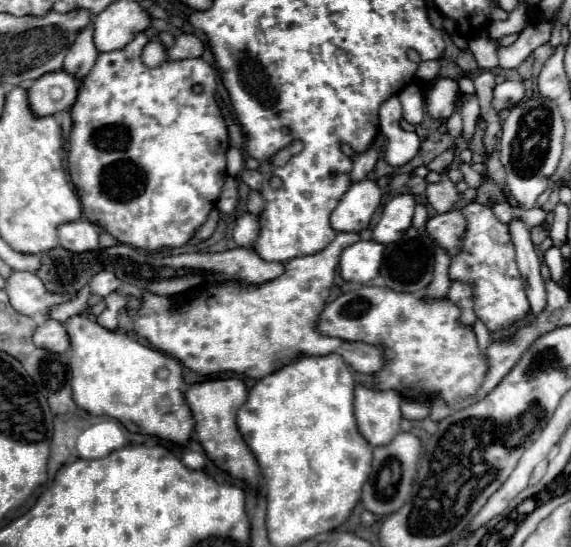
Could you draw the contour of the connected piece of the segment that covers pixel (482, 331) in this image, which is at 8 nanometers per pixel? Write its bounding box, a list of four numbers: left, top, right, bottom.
[473,319,489,349]

